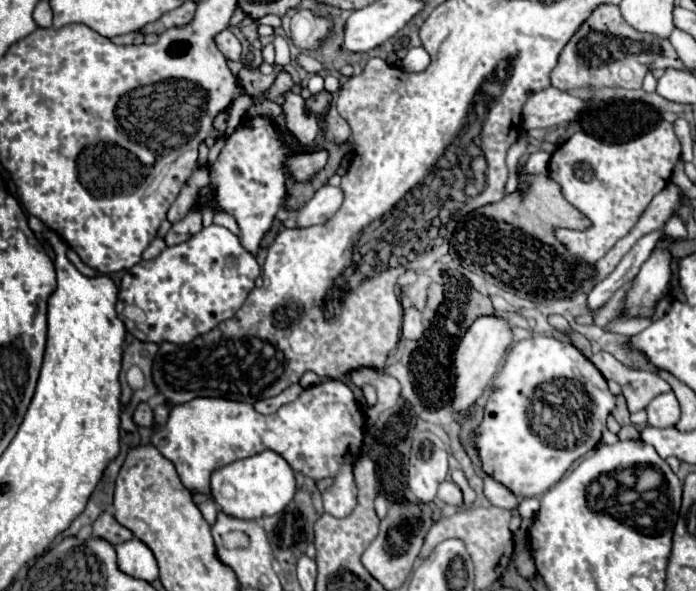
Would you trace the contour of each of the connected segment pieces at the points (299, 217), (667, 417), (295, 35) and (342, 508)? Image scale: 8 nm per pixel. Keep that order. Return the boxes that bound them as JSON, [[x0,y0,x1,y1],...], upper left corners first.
[[296,185,342,227],[646,391,680,427],[290,9,330,49],[322,465,356,517]]

